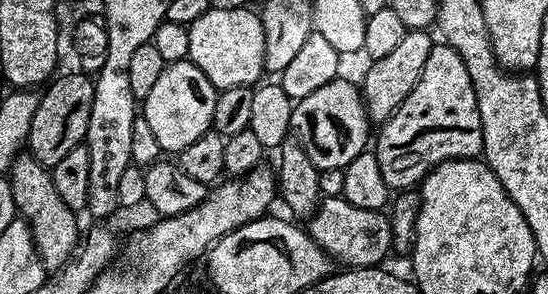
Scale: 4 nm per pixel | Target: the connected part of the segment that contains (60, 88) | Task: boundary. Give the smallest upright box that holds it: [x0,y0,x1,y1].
[26,73,95,168]

